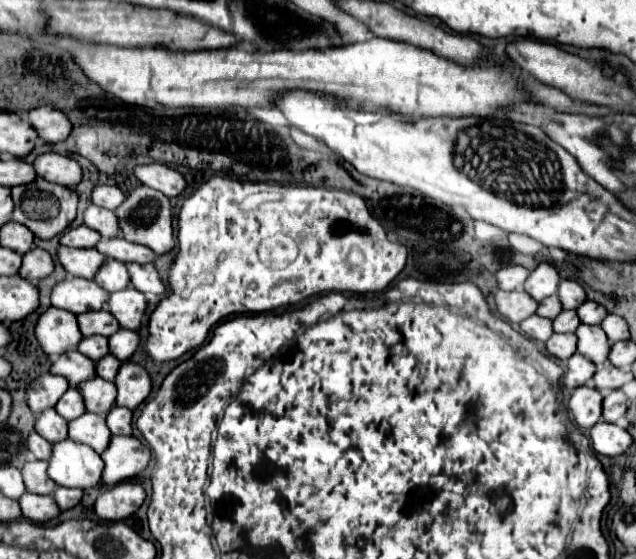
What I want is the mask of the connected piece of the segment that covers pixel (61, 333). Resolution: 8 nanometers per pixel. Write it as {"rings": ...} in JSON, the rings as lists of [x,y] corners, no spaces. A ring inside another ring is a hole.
{"rings":[[[50,308],[38,318],[36,338],[44,352],[50,356],[60,356],[80,344],[82,332],[78,330],[78,322],[72,312]]]}

